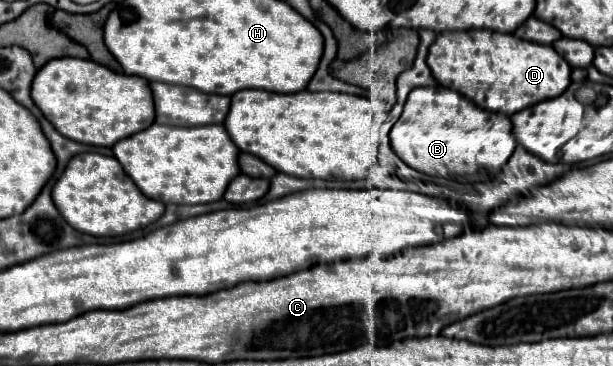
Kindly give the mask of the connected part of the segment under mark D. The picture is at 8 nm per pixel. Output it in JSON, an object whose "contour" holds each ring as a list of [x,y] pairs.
{"contour":[[[493,30],[443,32],[429,48],[427,64],[441,86],[457,88],[479,108],[501,114],[515,114],[541,100],[559,96],[571,84],[571,66],[555,52],[553,46],[533,44],[513,34]]]}

